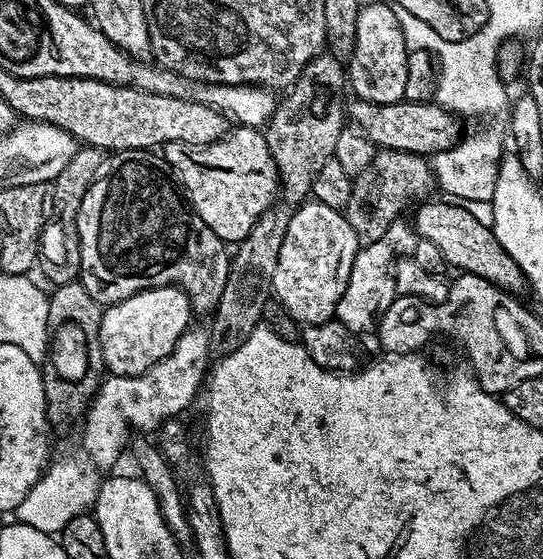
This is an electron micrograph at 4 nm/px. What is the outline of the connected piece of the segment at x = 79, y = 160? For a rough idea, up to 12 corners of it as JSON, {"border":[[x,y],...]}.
{"border":[[82,146],[52,183],[41,261],[51,287],[79,277],[80,204],[114,171],[111,151]]}

